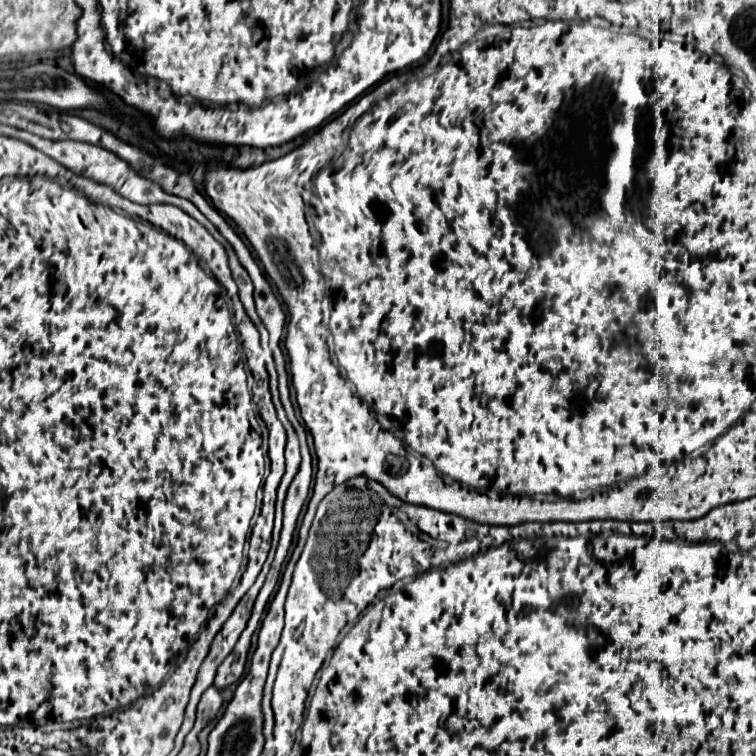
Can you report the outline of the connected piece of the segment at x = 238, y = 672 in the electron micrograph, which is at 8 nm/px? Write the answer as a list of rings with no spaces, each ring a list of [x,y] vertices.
[[[274,559],[274,561],[272,561],[272,569],[270,569],[270,577],[268,577],[268,581],[264,583],[264,587],[260,589],[260,597],[258,597],[256,603],[254,603],[252,617],[250,617],[246,629],[242,631],[242,635],[240,635],[236,647],[232,649],[232,653],[222,661],[222,665],[220,665],[218,671],[216,671],[216,679],[214,679],[214,687],[216,687],[216,689],[224,689],[224,687],[236,683],[236,681],[242,677],[244,667],[246,667],[246,655],[248,655],[248,649],[250,649],[252,633],[256,631],[256,627],[258,627],[258,623],[260,623],[260,617],[262,617],[262,611],[264,611],[264,607],[266,607],[266,601],[268,601],[268,597],[270,597],[272,591],[274,591],[276,579],[278,579],[278,575],[280,575],[280,567],[282,567],[282,561]]]

